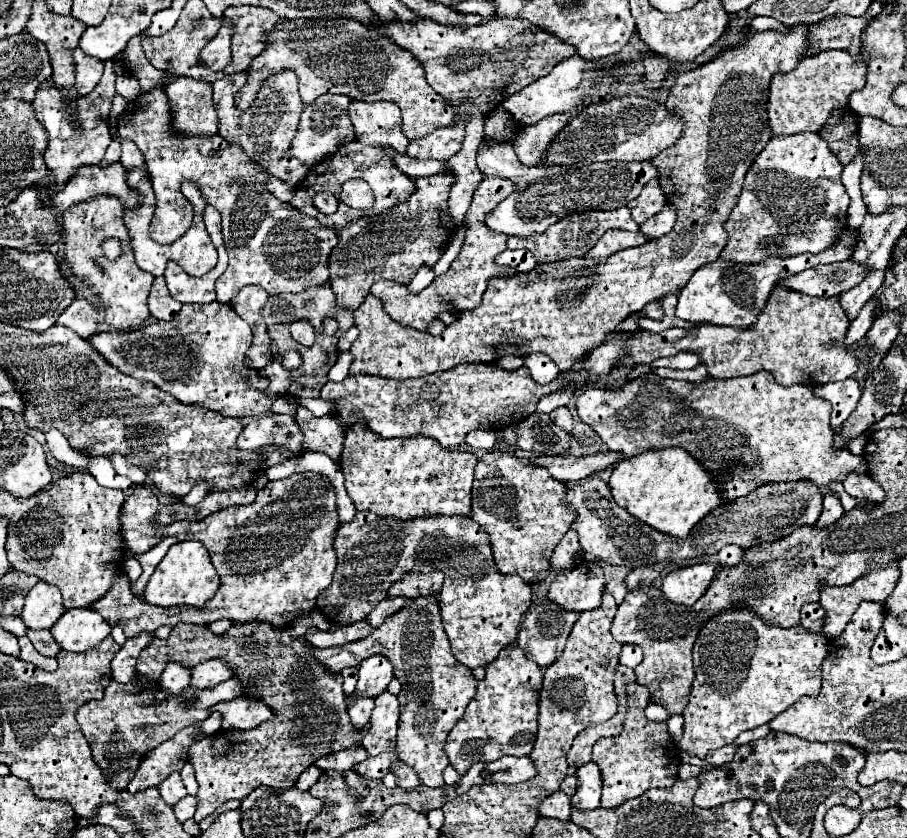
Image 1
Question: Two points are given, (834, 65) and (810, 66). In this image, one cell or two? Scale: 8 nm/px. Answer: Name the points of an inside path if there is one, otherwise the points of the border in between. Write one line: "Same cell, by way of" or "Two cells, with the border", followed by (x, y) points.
Same cell, by way of (823, 60)

